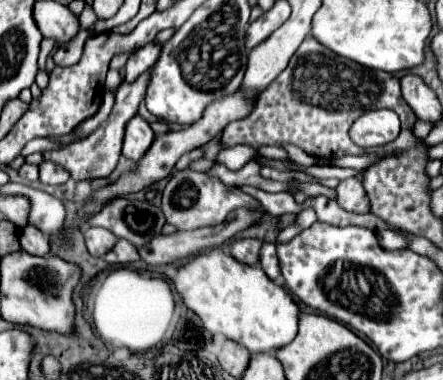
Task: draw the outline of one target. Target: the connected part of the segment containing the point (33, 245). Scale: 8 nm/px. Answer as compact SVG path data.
M27 224L25 228L19 228L19 244L25 252L29 252L33 256L45 256L45 254L49 254L49 248L51 248L47 236L31 224Z

